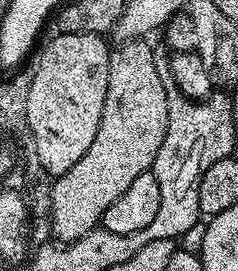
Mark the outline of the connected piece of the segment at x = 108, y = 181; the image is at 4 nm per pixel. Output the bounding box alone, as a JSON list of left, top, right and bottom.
[50,38,167,243]

